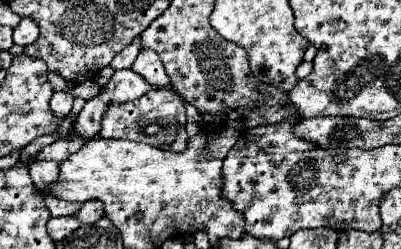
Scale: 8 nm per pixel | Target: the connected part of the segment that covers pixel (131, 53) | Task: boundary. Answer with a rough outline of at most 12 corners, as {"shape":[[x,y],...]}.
{"shape":[[141,37],[125,47],[113,61],[113,69],[131,67],[141,49]]}

